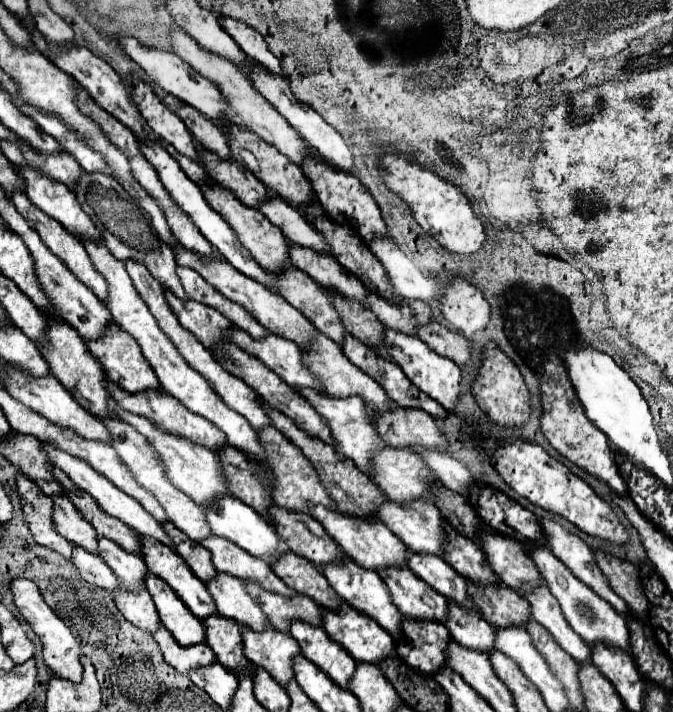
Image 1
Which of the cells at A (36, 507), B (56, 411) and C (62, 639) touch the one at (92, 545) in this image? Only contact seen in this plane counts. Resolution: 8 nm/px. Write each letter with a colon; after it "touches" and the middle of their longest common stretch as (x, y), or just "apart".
A: touches (56, 528)
B: apart
C: apart

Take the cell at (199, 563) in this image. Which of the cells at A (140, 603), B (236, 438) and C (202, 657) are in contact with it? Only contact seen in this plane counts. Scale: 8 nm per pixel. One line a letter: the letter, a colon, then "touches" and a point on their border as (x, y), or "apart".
A: apart
B: apart
C: apart

